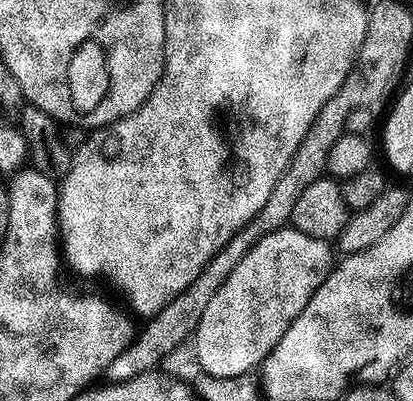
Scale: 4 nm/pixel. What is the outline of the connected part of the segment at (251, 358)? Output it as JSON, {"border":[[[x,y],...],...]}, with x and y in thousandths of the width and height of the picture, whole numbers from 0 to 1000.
{"border":[[[690,564],[676,576],[651,581],[622,601],[584,641],[574,671],[545,691],[545,711],[516,731],[496,781],[487,781],[487,800],[467,838],[472,855],[472,895],[482,903],[479,923],[494,935],[516,940],[574,940],[615,928],[644,895],[651,880],[690,840],[700,810],[719,800],[729,771],[748,761],[748,741],[768,731],[768,721],[787,701],[787,691],[806,663],[806,616],[789,596],[748,591],[709,564]]]}

